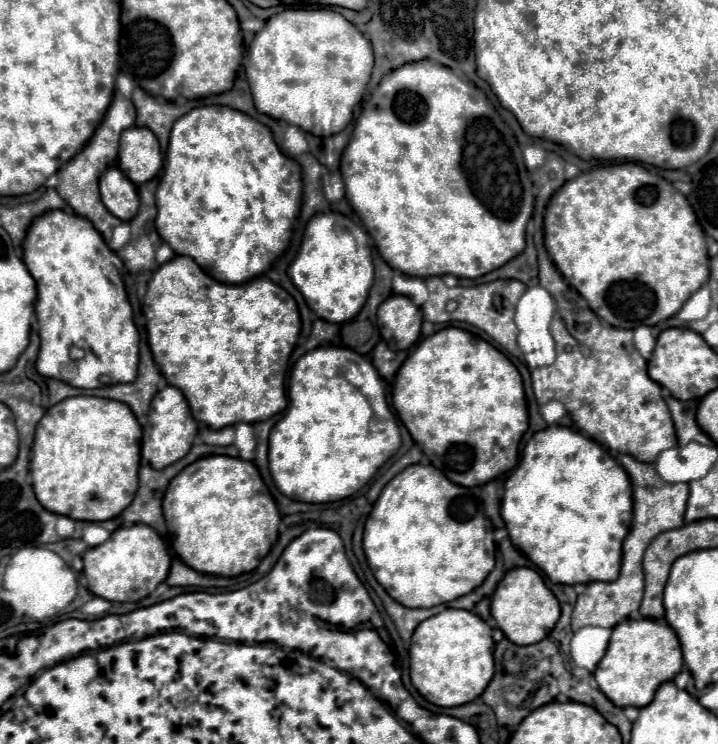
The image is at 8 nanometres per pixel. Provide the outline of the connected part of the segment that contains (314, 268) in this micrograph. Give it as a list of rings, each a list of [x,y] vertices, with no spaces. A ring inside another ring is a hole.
[[[318,213],[304,229],[302,245],[296,259],[288,267],[288,275],[302,293],[306,305],[320,319],[330,323],[346,323],[358,315],[374,283],[368,235],[340,213]]]

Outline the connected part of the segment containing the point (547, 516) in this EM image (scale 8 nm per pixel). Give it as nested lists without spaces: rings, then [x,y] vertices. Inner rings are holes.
[[[552,425],[532,435],[522,461],[504,485],[500,515],[516,549],[544,571],[552,583],[578,585],[592,581],[616,581],[622,561],[622,541],[632,521],[632,485],[628,473],[596,441],[572,427]]]

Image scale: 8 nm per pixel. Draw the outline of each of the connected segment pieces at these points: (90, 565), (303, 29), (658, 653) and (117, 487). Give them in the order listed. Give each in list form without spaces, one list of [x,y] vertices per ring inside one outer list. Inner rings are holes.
[[[148,525],[118,527],[110,539],[84,553],[84,577],[88,589],[108,601],[140,601],[148,597],[166,577],[170,569],[170,555],[160,535]]]
[[[286,9],[270,17],[262,31],[256,33],[246,63],[254,105],[260,113],[300,127],[316,137],[332,137],[350,121],[354,107],[362,101],[374,65],[370,41],[340,13],[332,9]]]
[[[626,619],[612,629],[610,645],[598,663],[594,677],[600,691],[616,707],[644,707],[664,681],[672,681],[682,669],[682,651],[676,633],[666,623],[654,619]]]
[[[88,395],[56,403],[40,419],[32,445],[30,473],[36,499],[40,499],[44,509],[78,521],[108,521],[118,517],[132,503],[138,489],[140,435],[142,427],[126,403]]]

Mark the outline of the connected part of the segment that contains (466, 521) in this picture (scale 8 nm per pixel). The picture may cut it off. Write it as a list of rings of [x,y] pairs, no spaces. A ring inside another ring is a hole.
[[[410,465],[380,493],[366,519],[363,550],[376,581],[404,607],[434,607],[472,593],[495,567],[494,527],[470,489],[454,485],[432,465]]]

